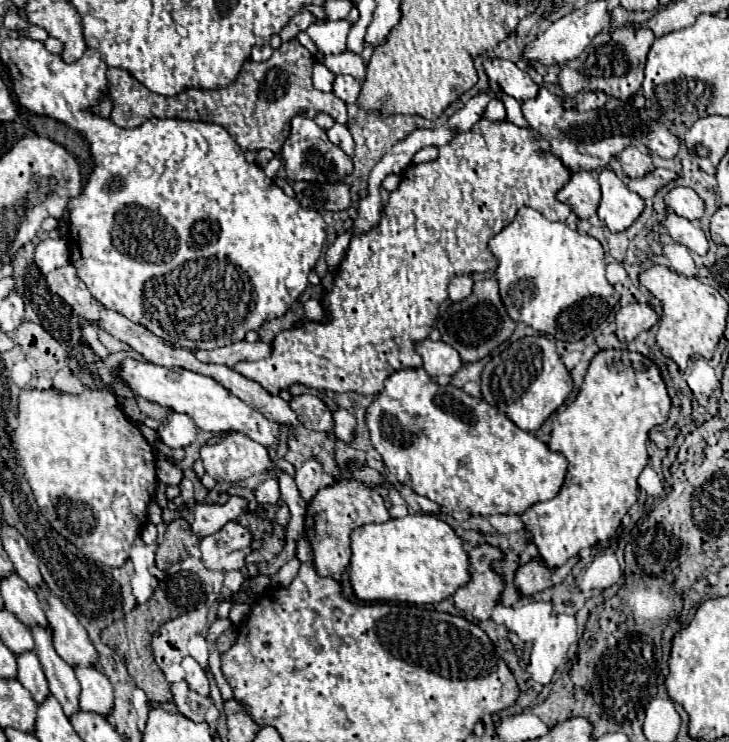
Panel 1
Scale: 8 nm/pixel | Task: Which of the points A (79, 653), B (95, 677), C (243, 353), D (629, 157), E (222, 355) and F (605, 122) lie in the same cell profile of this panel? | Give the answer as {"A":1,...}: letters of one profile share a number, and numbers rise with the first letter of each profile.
{"A":1,"B":2,"C":3,"D":4,"E":3,"F":5}

